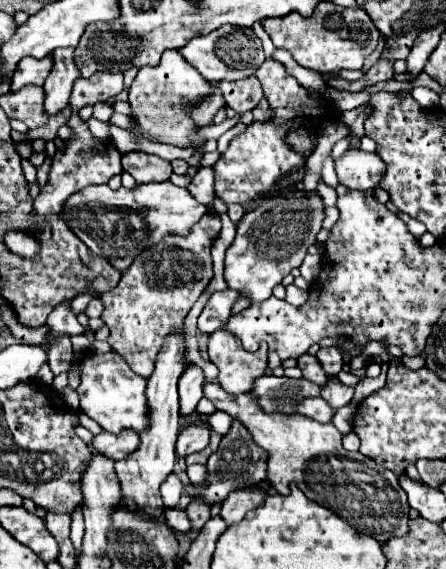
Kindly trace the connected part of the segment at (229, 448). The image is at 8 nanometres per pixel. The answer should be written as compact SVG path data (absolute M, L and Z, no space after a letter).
M234 422L232 424L232 430L222 438L220 442L220 448L208 458L208 486L200 488L200 486L186 486L186 492L190 498L194 500L202 500L202 502L208 502L210 506L214 504L220 504L226 500L226 496L234 490L242 490L244 488L250 488L250 486L262 486L262 488L268 488L268 482L266 482L266 462L268 458L264 456L264 450L260 446L254 446L254 442L250 442L250 434L246 434L244 426L240 422Z

